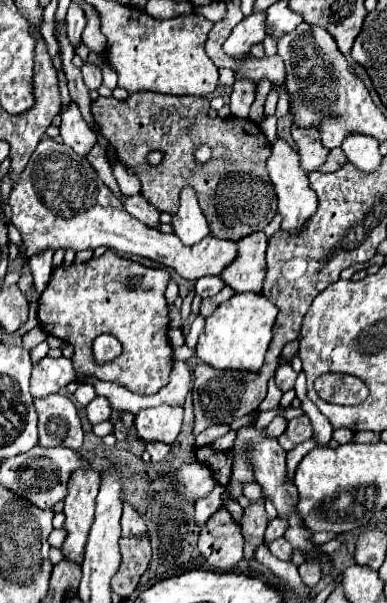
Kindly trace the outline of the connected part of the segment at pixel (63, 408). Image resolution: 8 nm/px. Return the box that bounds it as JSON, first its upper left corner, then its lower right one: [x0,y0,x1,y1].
[33,393,83,449]

